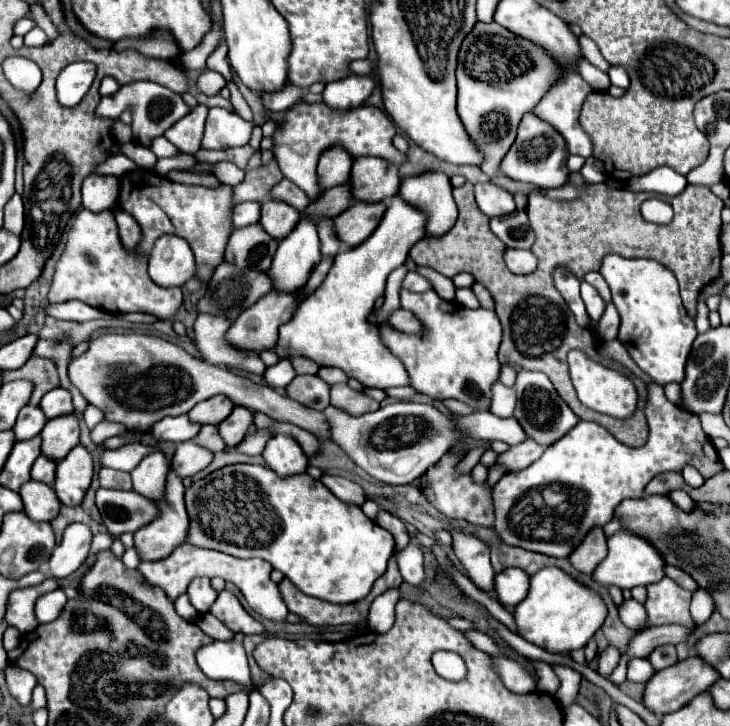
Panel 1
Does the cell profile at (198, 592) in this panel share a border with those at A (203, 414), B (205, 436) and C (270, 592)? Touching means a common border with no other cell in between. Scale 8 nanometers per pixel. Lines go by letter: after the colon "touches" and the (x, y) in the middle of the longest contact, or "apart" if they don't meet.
A: apart
B: apart
C: touches (196, 577)

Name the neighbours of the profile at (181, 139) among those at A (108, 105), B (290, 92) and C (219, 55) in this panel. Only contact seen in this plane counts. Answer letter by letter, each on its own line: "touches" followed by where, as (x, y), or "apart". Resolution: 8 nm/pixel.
A: touches (177, 121)
B: apart
C: apart

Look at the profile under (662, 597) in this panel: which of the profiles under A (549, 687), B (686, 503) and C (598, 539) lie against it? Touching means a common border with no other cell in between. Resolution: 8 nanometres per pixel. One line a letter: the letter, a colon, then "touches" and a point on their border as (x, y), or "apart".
A: apart
B: apart
C: apart

